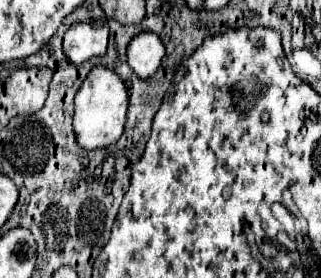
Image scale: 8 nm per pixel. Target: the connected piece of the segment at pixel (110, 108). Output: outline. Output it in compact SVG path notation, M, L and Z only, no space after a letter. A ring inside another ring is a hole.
M95 66L87 74L87 78L83 80L75 96L73 128L77 134L79 146L85 150L95 150L119 140L123 134L125 118L127 118L127 104L129 104L129 92L121 76L105 66Z

